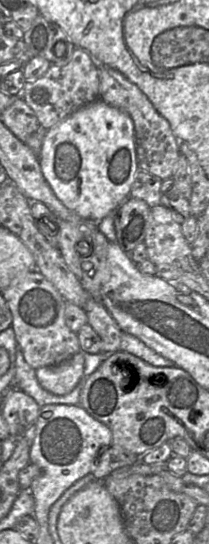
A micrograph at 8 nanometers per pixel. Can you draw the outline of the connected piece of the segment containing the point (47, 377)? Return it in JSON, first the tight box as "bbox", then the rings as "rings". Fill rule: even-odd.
{"bbox":[36,351,85,396],"rings":[[[80,351],[60,364],[36,369],[36,377],[41,387],[59,396],[74,390],[79,382],[85,379],[84,354],[85,352]]]}

